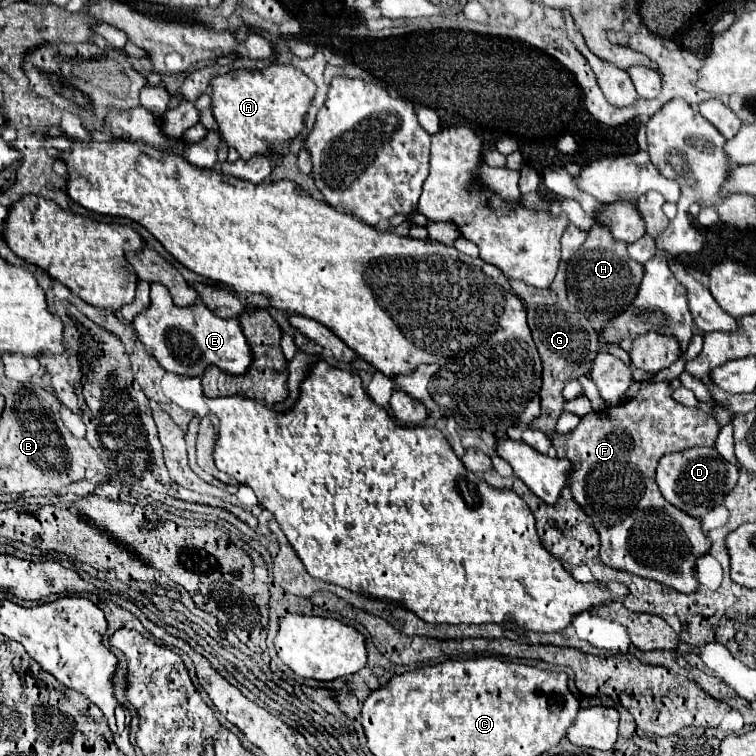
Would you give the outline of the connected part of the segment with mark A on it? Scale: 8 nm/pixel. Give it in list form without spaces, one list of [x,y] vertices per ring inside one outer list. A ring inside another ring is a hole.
[[[270,65],[260,71],[234,69],[218,75],[210,83],[212,113],[220,135],[228,147],[234,147],[242,159],[266,153],[268,147],[286,151],[290,141],[302,131],[304,115],[316,93],[316,85],[292,65]]]

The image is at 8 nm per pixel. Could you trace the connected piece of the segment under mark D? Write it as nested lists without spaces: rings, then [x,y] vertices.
[[[692,447],[682,453],[664,455],[656,469],[656,483],[666,501],[690,517],[702,519],[708,511],[722,505],[724,497],[736,487],[738,467],[722,459],[712,447]]]

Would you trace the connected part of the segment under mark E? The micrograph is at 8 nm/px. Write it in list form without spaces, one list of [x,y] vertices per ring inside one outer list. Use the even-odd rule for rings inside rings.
[[[160,283],[150,285],[150,305],[134,317],[132,329],[158,365],[170,373],[200,377],[208,365],[216,365],[230,375],[242,375],[250,365],[250,347],[238,319],[216,317],[204,303],[178,307]]]

